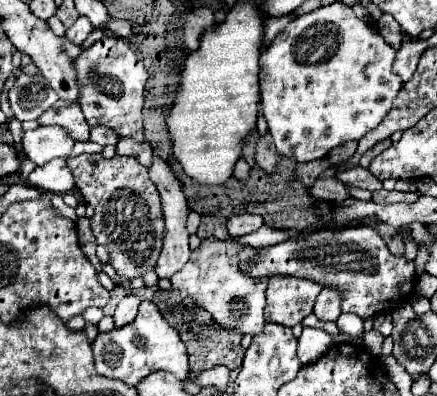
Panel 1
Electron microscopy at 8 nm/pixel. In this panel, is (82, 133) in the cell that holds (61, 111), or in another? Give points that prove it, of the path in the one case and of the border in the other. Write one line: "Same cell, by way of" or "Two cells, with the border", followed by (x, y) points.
Same cell, by way of (71, 123)

